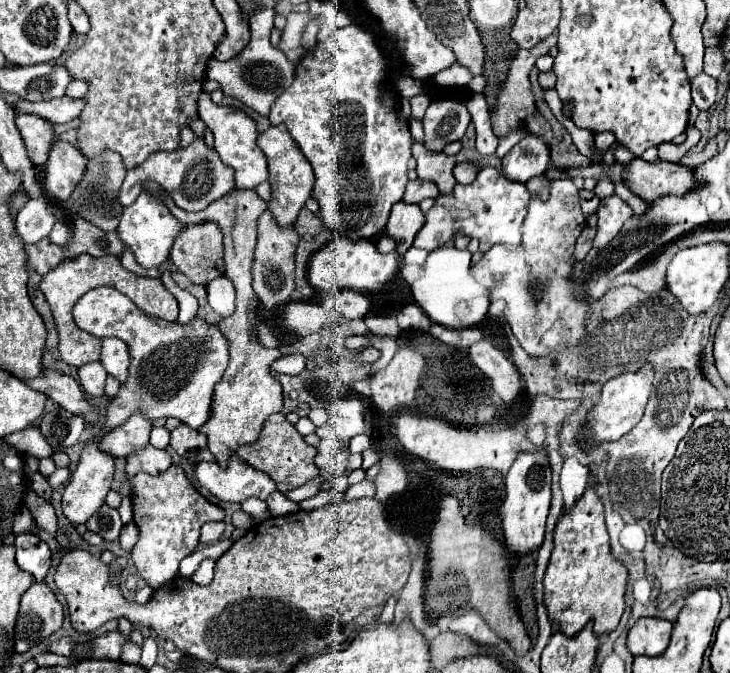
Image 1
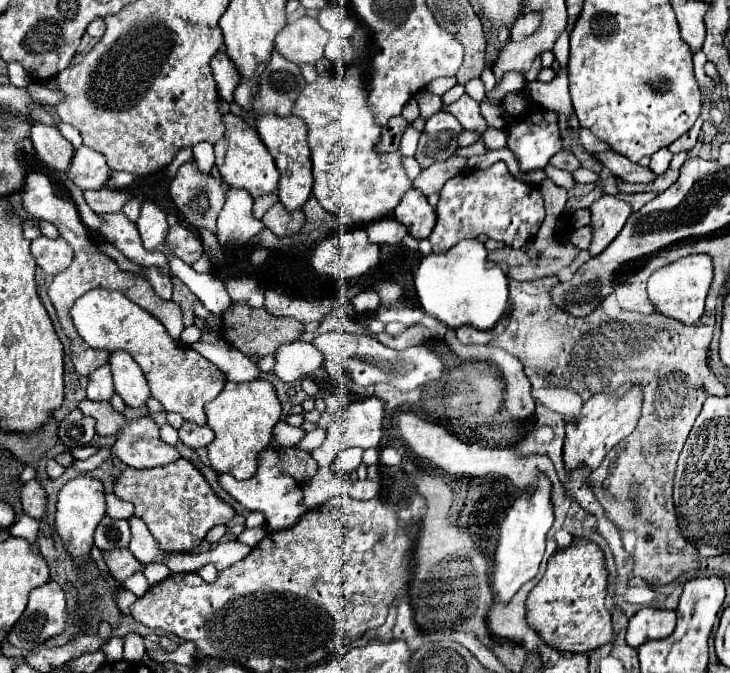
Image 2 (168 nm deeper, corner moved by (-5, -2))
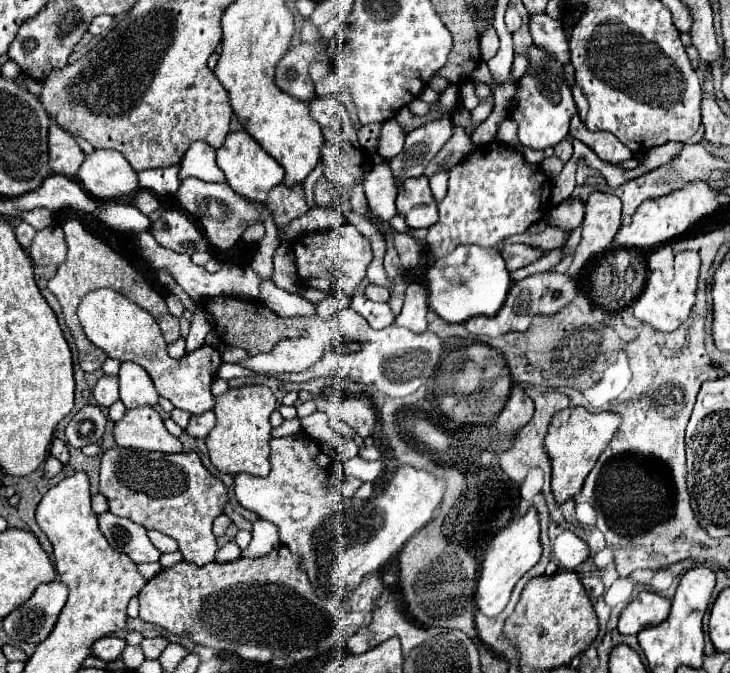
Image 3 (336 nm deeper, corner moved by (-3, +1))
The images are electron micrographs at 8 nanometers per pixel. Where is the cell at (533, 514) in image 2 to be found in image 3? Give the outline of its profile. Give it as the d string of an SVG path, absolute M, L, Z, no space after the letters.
M532 506L522 518L516 518L510 526L506 526L502 532L496 534L492 544L486 550L480 578L478 578L478 588L476 588L476 606L482 614L486 616L496 616L500 614L512 594L512 588L516 582L540 560L542 554L542 544L540 544L540 522L538 522L538 512Z

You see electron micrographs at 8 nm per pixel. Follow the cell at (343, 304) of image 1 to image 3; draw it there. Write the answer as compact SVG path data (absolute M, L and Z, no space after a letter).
M368 284L364 294L366 294L366 298L368 298L368 300L372 300L372 302L386 302L386 300L390 298L388 290L386 290L386 288L382 288L382 286L376 286L376 284Z

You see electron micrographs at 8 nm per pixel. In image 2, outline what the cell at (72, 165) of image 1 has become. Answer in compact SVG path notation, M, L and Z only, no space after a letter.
M80 147L74 153L68 177L74 185L86 191L86 189L104 189L110 179L110 173L112 169L108 167L106 157L102 153L96 153L90 147Z

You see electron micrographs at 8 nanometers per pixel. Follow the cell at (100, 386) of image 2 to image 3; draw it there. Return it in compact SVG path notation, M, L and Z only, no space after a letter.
M102 376L94 386L94 398L100 406L112 406L118 400L118 378L116 376Z

